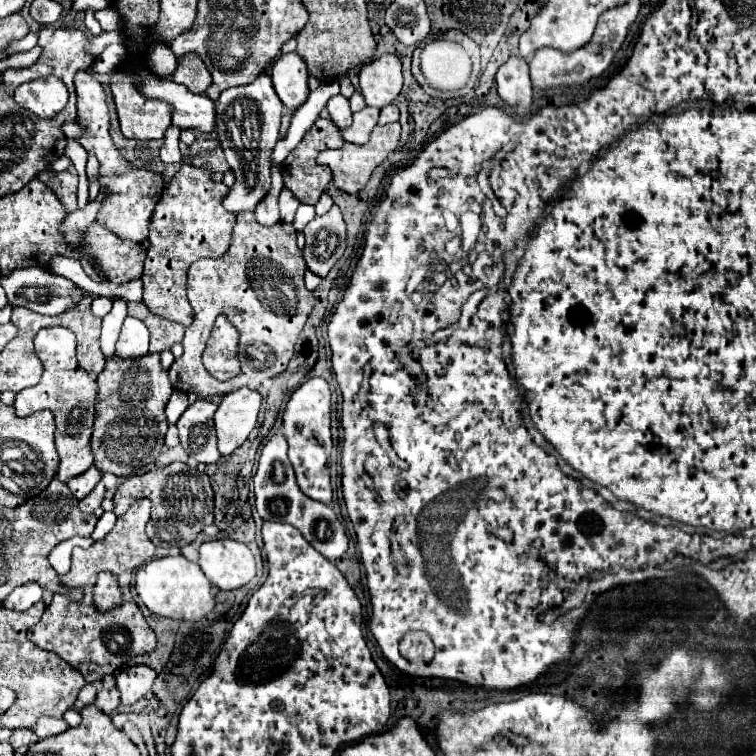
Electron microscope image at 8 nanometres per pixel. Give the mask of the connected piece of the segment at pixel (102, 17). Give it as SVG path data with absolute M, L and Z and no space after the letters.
M108 7L104 11L96 11L96 19L100 21L100 25L102 25L104 31L120 31L122 25L124 25L120 21L120 15L112 7Z

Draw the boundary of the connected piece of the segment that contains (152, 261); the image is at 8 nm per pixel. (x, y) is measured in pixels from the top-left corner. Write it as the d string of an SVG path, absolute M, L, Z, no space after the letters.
M182 163L180 171L166 183L160 201L156 203L152 221L150 221L150 237L144 265L144 305L156 315L164 315L164 319L190 325L194 319L194 311L186 297L186 273L188 267L202 257L222 257L228 251L234 213L228 213L220 201L228 187L224 183L216 183L210 179L208 169L192 167Z

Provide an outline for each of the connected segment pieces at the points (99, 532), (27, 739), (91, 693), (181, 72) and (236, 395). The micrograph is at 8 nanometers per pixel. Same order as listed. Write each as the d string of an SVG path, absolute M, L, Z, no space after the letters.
M104 511L104 515L98 519L98 525L96 525L94 533L92 533L92 539L94 539L94 541L104 539L104 537L112 531L114 523L116 523L116 515L114 515L112 511Z
M20 728L14 731L14 735L10 737L10 743L14 749L18 747L29 746L32 743L36 743L39 740L37 735L30 729Z
M86 683L84 687L82 687L82 691L80 691L80 695L78 695L78 699L76 699L76 709L80 711L82 707L86 707L86 705L90 705L90 703L94 703L94 697L96 697L96 683Z
M196 53L182 55L178 59L176 71L168 79L188 87L192 93L204 93L212 85L212 75L208 73L204 61Z
M240 387L224 395L222 403L214 413L214 427L218 433L218 451L230 455L238 449L256 425L260 409L260 393L248 387Z

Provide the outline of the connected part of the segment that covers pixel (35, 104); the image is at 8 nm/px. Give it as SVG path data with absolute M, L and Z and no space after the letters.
M48 75L20 85L14 97L24 109L46 119L58 115L64 109L68 103L68 89L62 79Z

